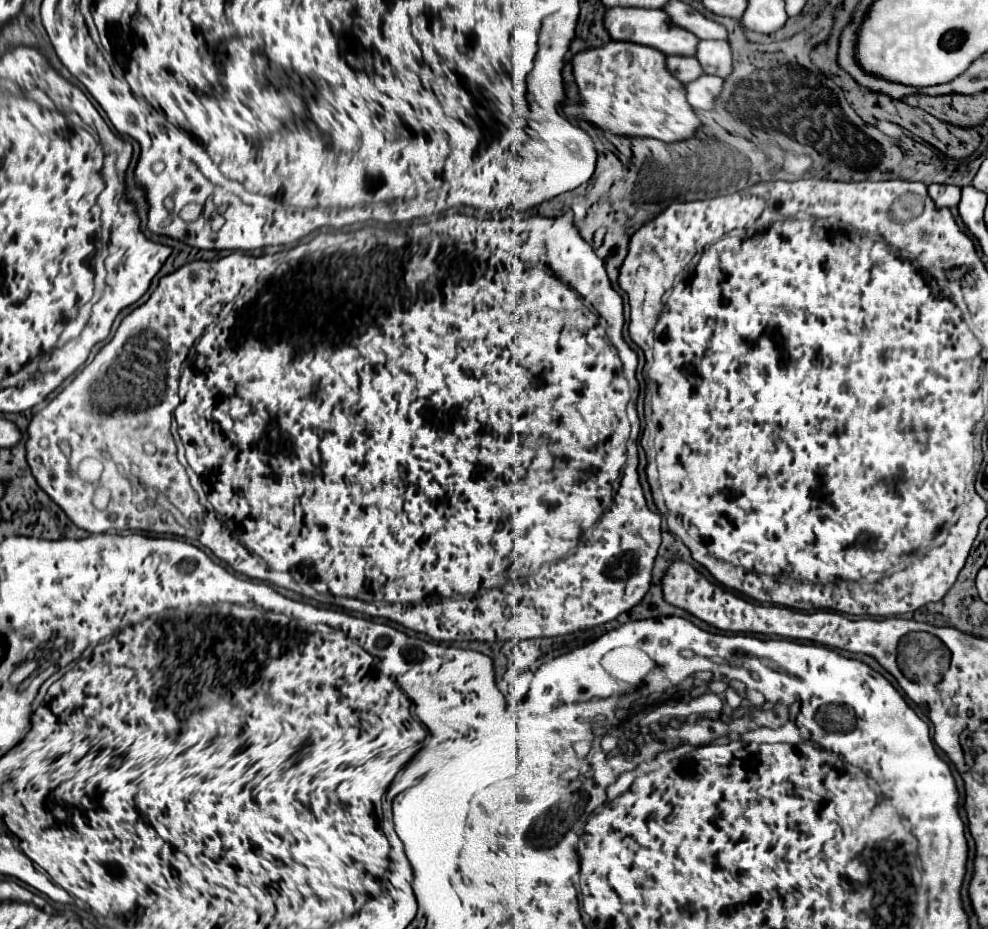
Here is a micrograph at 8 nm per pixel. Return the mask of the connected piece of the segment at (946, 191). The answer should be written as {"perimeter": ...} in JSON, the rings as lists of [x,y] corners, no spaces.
{"perimeter":[[[932,184],[928,186],[928,194],[936,202],[936,206],[952,208],[960,202],[960,188],[958,186],[946,186],[946,184]]]}

